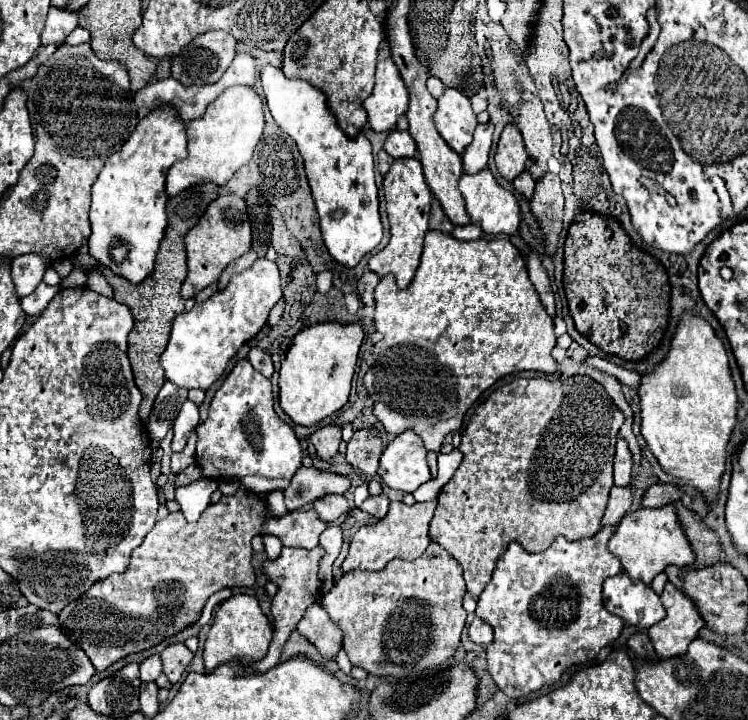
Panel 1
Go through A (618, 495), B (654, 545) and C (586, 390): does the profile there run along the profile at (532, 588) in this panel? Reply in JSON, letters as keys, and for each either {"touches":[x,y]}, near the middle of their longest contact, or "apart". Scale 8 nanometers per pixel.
{"A":{"touches":[608,524]},"B":{"touches":[611,551]},"C":{"touches":[532,552]}}

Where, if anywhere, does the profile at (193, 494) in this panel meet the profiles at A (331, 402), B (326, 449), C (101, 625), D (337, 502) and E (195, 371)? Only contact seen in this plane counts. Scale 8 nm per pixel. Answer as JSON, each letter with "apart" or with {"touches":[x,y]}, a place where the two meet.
{"A":"apart","B":"apart","C":{"touches":[199,516]},"D":"apart","E":"apart"}

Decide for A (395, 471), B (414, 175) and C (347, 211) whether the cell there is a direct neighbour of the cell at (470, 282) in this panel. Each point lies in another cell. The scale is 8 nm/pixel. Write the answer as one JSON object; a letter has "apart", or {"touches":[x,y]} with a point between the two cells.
{"A":{"touches":[416,434]},"B":{"touches":[415,272]},"C":"apart"}

